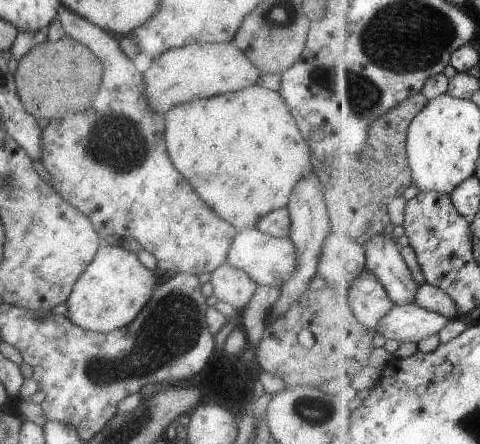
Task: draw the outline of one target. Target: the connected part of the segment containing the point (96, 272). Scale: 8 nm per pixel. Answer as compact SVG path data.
M100 245L93 261L75 280L71 294L65 300L67 312L64 315L69 322L83 330L99 333L118 330L127 326L139 314L139 310L149 303L155 281L153 272L142 266L135 254L120 246Z

